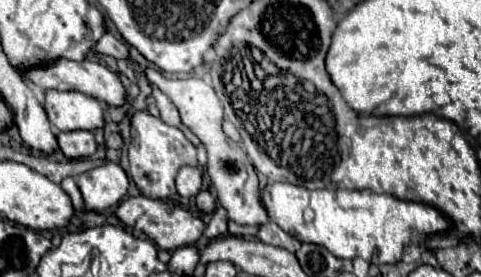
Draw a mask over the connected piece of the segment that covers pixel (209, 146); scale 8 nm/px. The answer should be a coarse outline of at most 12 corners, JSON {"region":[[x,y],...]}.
{"region":[[145,75],[207,149],[219,203],[239,225],[269,221],[247,153],[223,131],[203,79]]}

